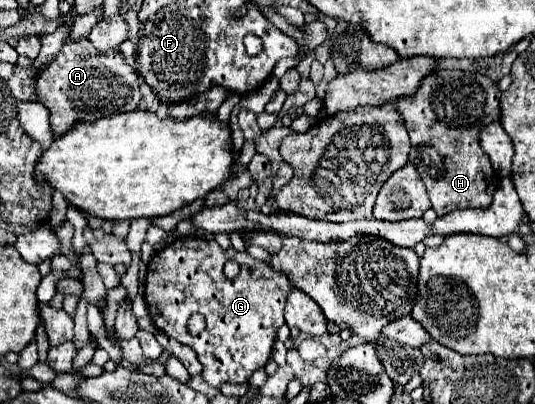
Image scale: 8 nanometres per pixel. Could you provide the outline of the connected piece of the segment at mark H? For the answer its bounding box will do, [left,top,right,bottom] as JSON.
[397,69,501,217]

